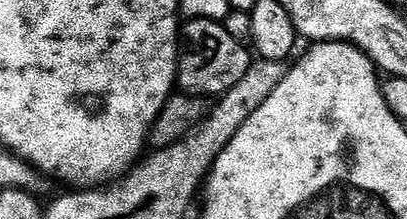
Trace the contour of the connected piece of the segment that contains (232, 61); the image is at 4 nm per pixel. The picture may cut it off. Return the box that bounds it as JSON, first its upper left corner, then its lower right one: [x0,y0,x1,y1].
[177,19,253,95]

